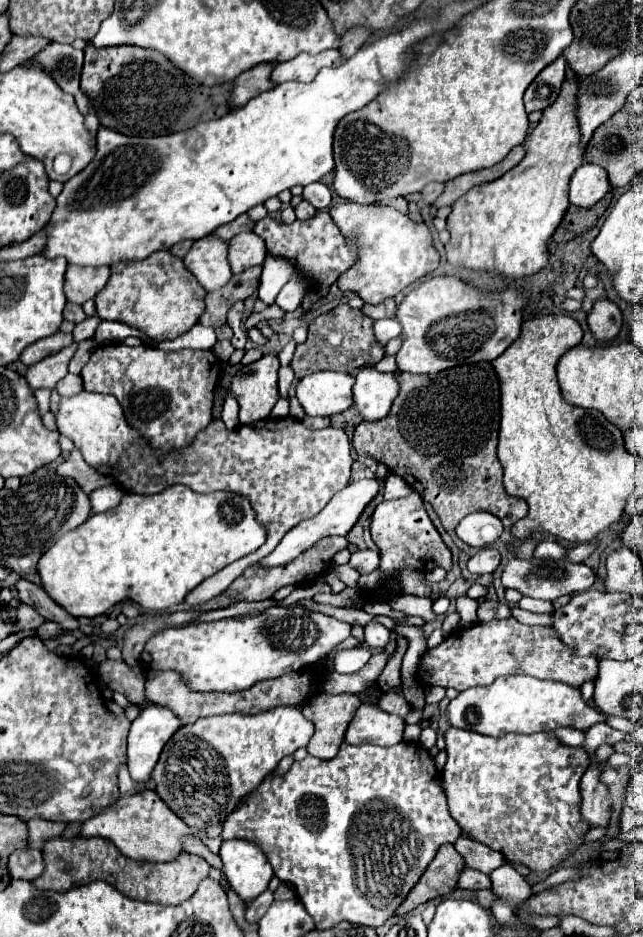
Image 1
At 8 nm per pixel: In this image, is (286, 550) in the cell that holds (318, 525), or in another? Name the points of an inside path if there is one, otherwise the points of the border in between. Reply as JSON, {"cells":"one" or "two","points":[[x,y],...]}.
{"cells":"one","points":[[303,536]]}

